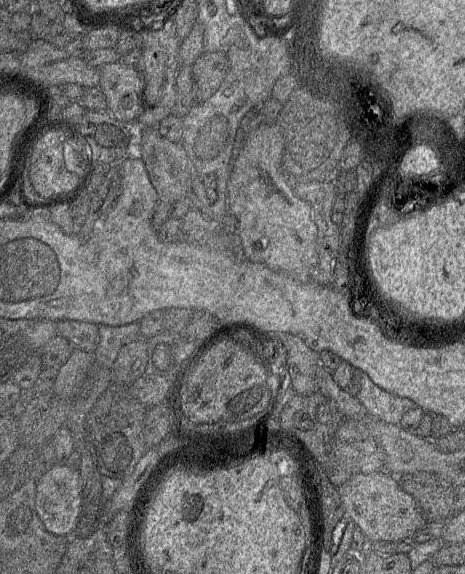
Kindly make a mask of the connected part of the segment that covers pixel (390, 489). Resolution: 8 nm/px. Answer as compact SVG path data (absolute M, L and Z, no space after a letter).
M386 470L355 474L338 489L345 512L371 542L400 542L413 537L426 522L415 498L400 486L397 476Z

